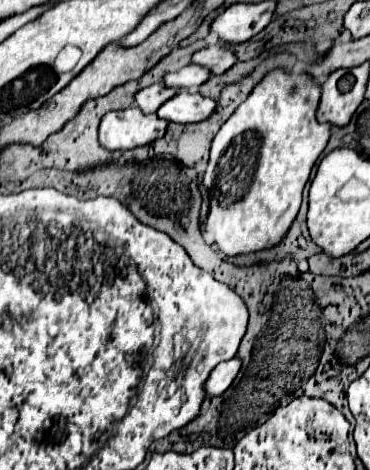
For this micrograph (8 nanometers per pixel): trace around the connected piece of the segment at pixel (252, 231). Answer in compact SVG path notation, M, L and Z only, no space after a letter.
M274 69L262 77L248 99L240 103L230 119L220 127L212 141L210 163L202 179L202 185L210 189L212 197L210 215L202 233L206 241L218 245L220 253L232 257L272 247L292 225L300 209L304 185L308 183L312 167L330 139L330 125L316 121L320 95L322 85L308 71L292 73L286 69Z

